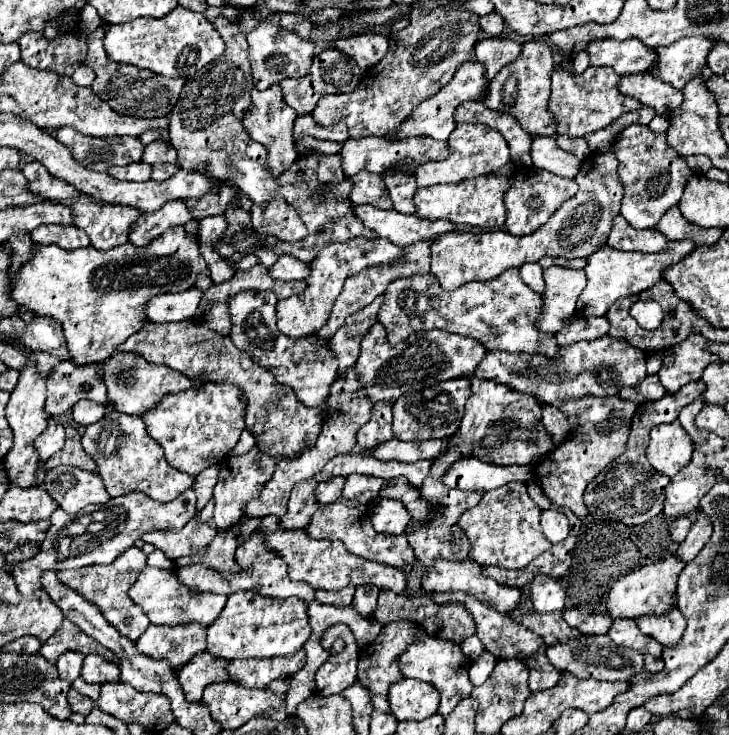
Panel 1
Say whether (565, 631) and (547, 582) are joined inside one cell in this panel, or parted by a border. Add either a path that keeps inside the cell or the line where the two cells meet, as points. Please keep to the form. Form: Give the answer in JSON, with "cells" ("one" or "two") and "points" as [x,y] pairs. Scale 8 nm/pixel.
{"cells":"two","points":[[528,586],[529,601],[532,601],[533,609],[538,614],[547,614],[556,610],[563,611]]}

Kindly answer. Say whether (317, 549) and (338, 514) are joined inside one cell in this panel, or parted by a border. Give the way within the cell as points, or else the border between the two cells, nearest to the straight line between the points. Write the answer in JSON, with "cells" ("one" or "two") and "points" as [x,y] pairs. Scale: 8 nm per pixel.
{"cells":"two","points":[[306,531],[312,538],[341,540],[352,554],[364,560],[371,560],[399,568]]}

